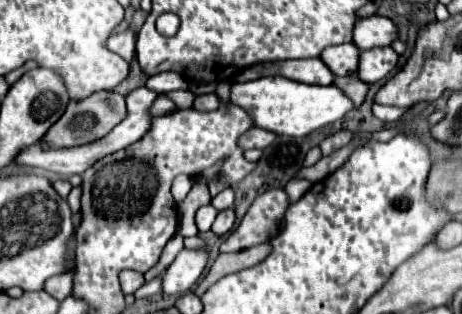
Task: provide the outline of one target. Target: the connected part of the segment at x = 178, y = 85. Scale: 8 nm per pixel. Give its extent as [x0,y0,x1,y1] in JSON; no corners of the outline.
[147,71,187,93]

